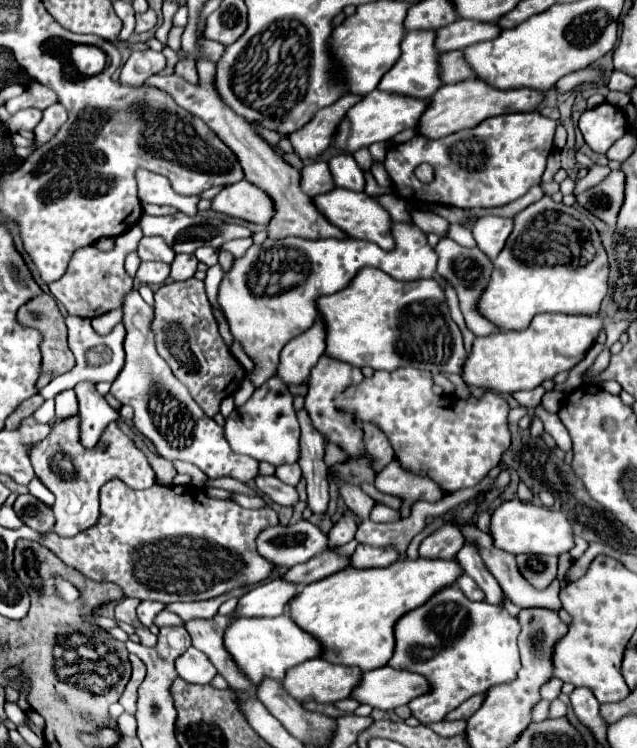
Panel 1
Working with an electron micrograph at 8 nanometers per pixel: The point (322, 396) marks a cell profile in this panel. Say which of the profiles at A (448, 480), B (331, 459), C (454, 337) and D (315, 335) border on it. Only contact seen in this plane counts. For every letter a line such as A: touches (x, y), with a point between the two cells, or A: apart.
A: touches (346, 408)
B: touches (338, 446)
C: touches (342, 362)
D: touches (313, 367)

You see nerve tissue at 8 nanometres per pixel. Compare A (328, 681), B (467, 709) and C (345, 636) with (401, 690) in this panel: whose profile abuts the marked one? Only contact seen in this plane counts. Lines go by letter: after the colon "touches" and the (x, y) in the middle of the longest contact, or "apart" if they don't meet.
A: touches (355, 684)
B: apart
C: touches (374, 668)

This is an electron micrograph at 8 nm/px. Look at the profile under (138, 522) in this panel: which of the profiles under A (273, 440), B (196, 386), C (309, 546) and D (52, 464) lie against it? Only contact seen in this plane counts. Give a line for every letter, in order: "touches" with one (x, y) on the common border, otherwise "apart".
A: apart
B: apart
C: touches (259, 551)
D: touches (99, 505)

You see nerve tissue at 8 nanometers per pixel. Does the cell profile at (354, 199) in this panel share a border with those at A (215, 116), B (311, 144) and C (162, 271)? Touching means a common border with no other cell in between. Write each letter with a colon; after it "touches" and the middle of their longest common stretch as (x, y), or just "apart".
A: touches (326, 218)
B: apart
C: apart

